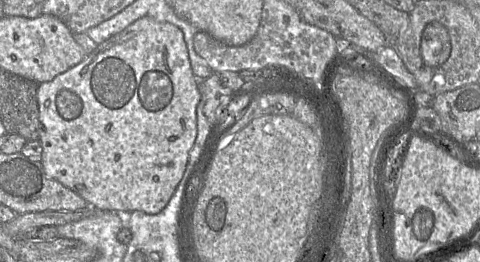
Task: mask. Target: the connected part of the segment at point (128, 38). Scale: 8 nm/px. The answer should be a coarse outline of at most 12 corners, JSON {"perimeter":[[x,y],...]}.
{"perimeter":[[142,17],[38,84],[40,162],[157,214],[197,136],[183,32]]}

